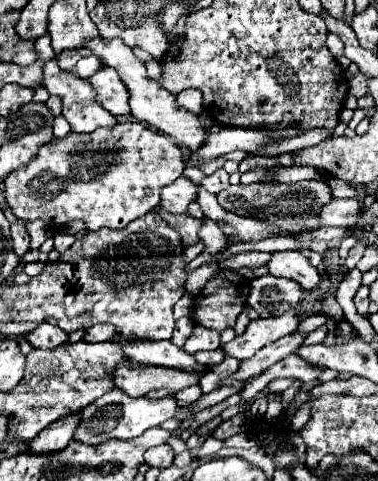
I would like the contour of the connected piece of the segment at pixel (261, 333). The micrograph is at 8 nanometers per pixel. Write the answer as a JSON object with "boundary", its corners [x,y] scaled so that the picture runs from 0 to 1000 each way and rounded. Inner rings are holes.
{"boundary":[[[762,644],[746,657],[725,657],[725,661],[667,665],[640,699],[619,699],[619,707],[587,715],[582,728],[593,732],[593,740],[614,740],[630,748],[667,744],[704,715],[772,694],[788,669],[794,669],[794,657],[783,644]]]}

